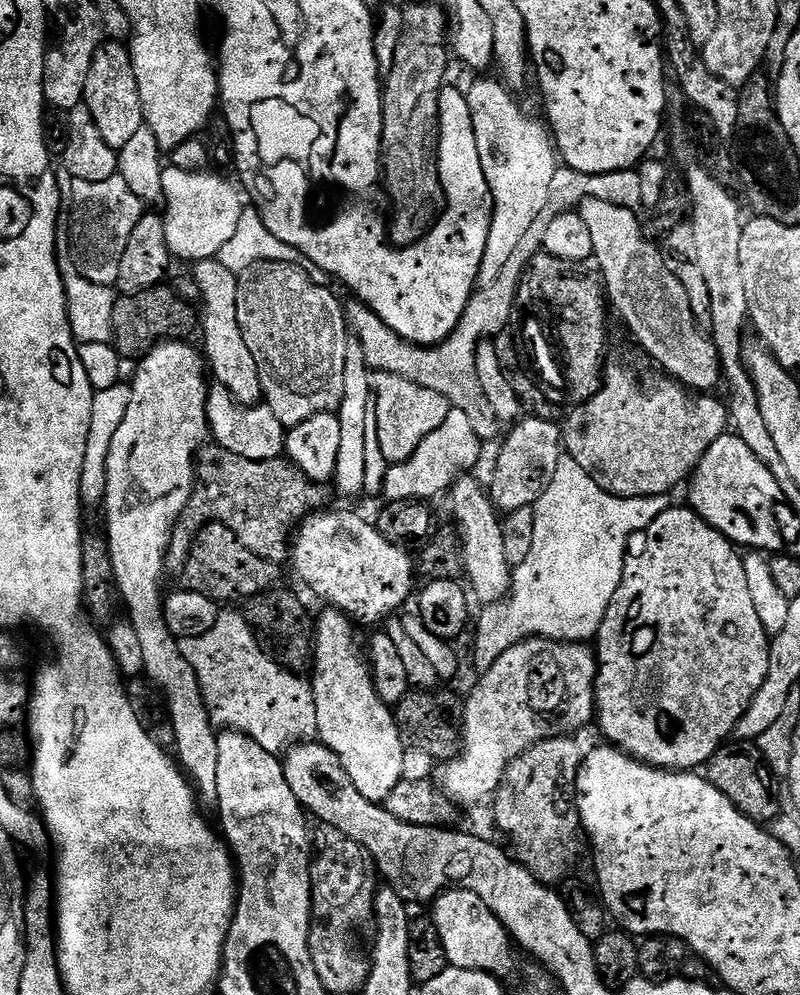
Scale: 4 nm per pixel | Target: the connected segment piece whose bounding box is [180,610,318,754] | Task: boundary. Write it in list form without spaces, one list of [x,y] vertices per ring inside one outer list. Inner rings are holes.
[[[221,611],[220,617],[210,630],[206,630],[206,634],[198,638],[180,640],[180,653],[184,655],[186,662],[190,662],[190,666],[194,666],[198,674],[198,682],[208,707],[208,713],[217,729],[246,734],[254,738],[254,742],[258,742],[262,750],[277,754],[301,742],[312,742],[317,739],[318,710],[311,679],[295,672],[289,672],[288,669],[277,664],[262,647],[257,633],[253,632],[248,621],[239,611]]]

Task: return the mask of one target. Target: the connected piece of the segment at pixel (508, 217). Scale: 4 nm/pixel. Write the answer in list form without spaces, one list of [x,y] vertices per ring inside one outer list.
[[[499,79],[496,80],[476,80],[466,88],[470,114],[474,122],[474,138],[478,142],[478,158],[482,158],[482,174],[488,183],[488,195],[492,202],[490,238],[486,238],[486,254],[482,254],[482,266],[476,279],[477,285],[481,288],[490,286],[490,282],[494,282],[498,274],[502,274],[506,262],[510,262],[510,254],[514,254],[518,241],[526,235],[526,230],[530,230],[534,218],[548,199],[550,178],[554,178],[558,167],[558,153],[545,125],[531,120],[516,105],[516,100],[512,97],[515,95]]]

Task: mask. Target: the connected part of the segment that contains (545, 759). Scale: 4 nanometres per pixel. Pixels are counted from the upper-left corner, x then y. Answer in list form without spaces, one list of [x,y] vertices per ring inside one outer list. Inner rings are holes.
[[[567,735],[552,736],[530,745],[516,760],[508,765],[500,787],[494,793],[496,802],[496,824],[508,835],[515,859],[529,868],[543,884],[559,885],[559,880],[572,868],[580,852],[582,825],[580,811],[576,809],[576,779],[580,769],[582,751]]]

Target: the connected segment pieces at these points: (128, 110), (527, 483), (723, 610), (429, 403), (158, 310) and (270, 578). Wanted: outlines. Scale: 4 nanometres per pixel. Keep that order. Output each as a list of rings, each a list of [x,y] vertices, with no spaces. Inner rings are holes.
[[[105,42],[90,62],[90,74],[86,78],[84,104],[94,114],[94,122],[102,133],[106,146],[119,150],[130,142],[131,136],[145,127],[142,98],[138,94],[138,78],[134,78],[132,53],[120,42]]]
[[[525,415],[512,430],[500,445],[497,473],[490,487],[492,505],[500,514],[531,509],[546,486],[550,486],[550,478],[554,478],[554,470],[558,470],[562,455],[562,428],[555,420]]]
[[[669,506],[662,515],[654,518],[650,527],[644,529],[644,545],[637,556],[629,555],[625,559],[622,582],[606,610],[600,634],[594,640],[594,651],[598,661],[594,720],[597,725],[600,723],[600,732],[608,739],[605,741],[611,747],[635,757],[636,760],[651,764],[655,768],[667,768],[678,772],[703,769],[710,757],[719,750],[720,745],[735,733],[736,724],[752,704],[754,694],[758,694],[762,682],[766,682],[770,651],[769,634],[758,618],[758,610],[754,610],[754,601],[750,599],[750,586],[746,582],[746,570],[741,553],[731,540],[727,540],[718,529],[710,527],[699,514],[692,511],[691,507],[683,507]]]
[[[376,372],[372,376],[372,386],[374,407],[378,414],[378,443],[382,445],[382,454],[389,465],[406,462],[414,450],[418,450],[422,438],[426,438],[426,434],[434,434],[434,430],[446,422],[450,407],[448,399],[434,390],[426,390],[389,372]]]
[[[169,286],[135,292],[129,296],[117,295],[114,306],[114,330],[112,344],[125,360],[143,358],[150,349],[169,338],[181,342],[198,328],[198,312],[191,308],[174,289]]]
[[[215,522],[205,523],[203,527],[188,552],[188,561],[184,564],[183,587],[187,591],[206,594],[206,598],[223,602],[235,592],[244,596],[243,598],[263,596],[275,585],[272,583],[276,580],[277,565],[258,558],[258,554],[254,554],[236,537],[234,530]]]

